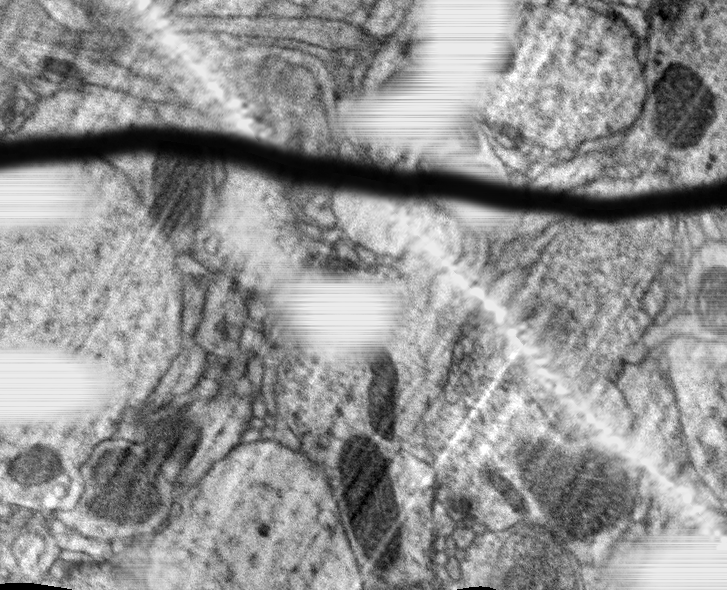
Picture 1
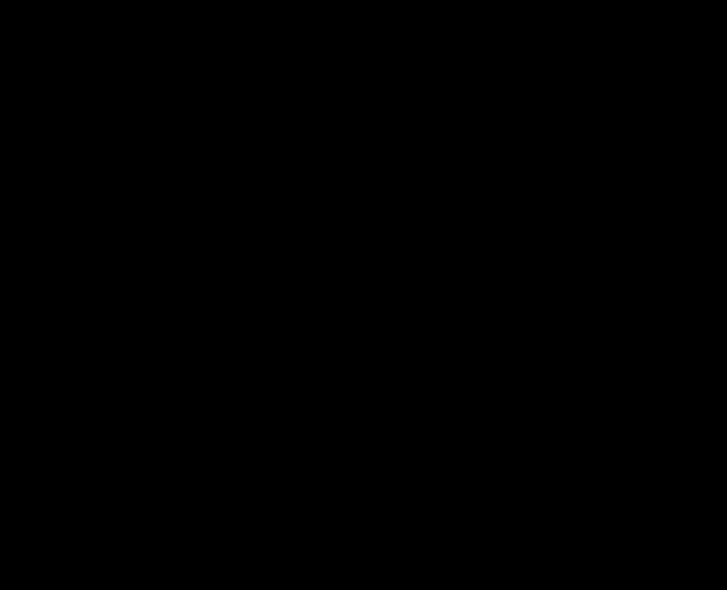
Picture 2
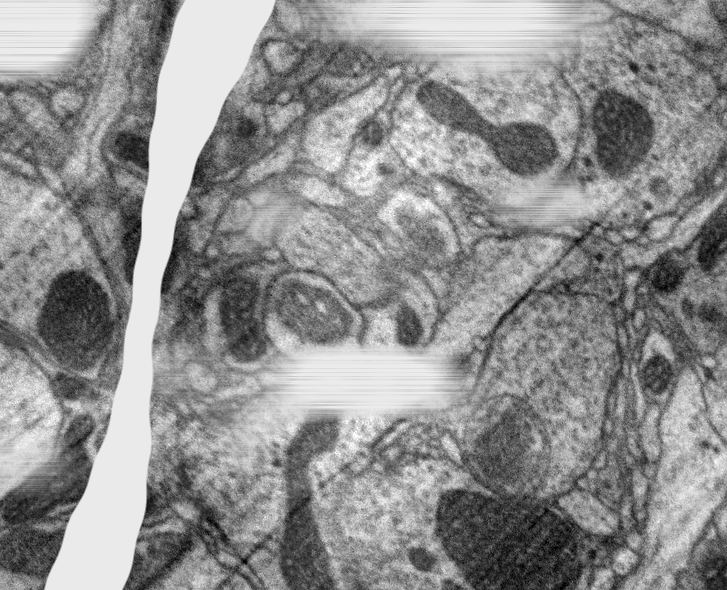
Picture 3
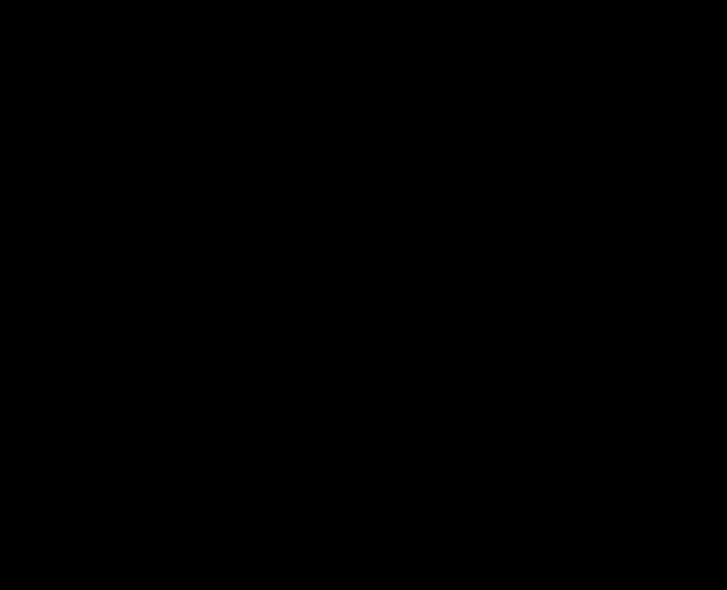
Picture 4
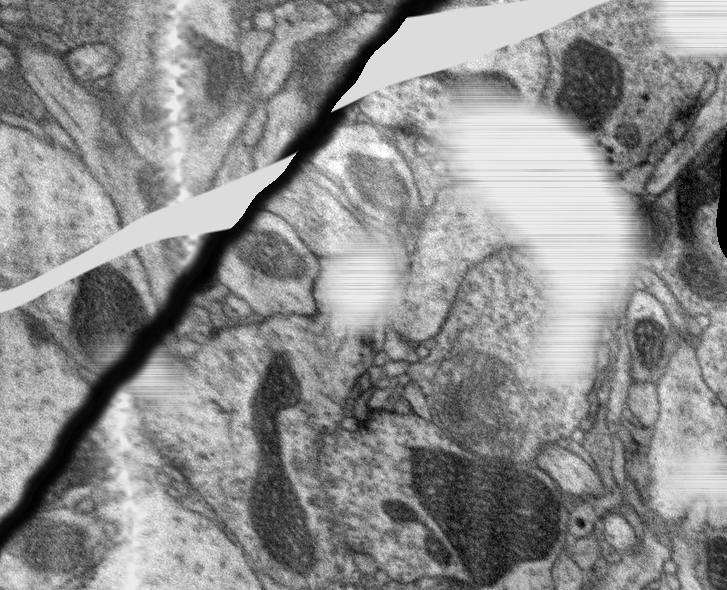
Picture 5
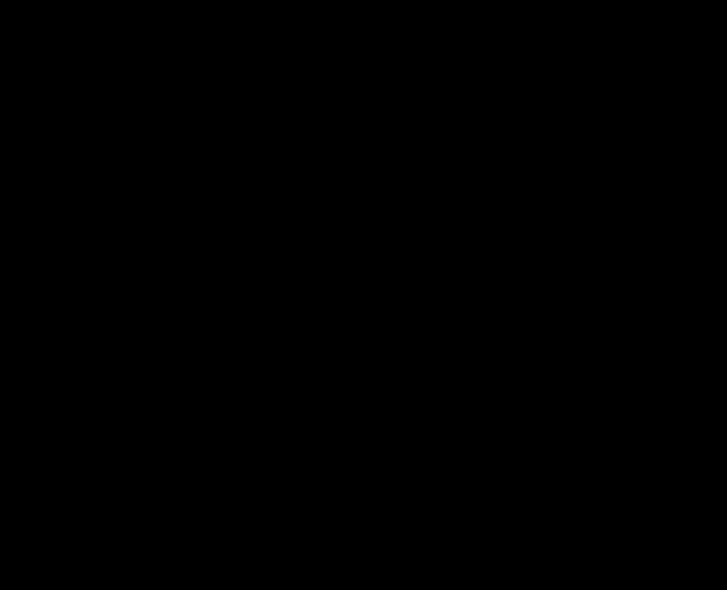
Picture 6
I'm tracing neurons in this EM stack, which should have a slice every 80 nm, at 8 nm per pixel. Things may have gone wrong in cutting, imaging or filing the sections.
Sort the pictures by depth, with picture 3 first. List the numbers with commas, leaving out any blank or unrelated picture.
3, 5, 1

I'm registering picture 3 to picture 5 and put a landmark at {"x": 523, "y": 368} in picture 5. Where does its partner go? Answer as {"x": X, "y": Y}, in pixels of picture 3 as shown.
{"x": 549, "y": 413}

